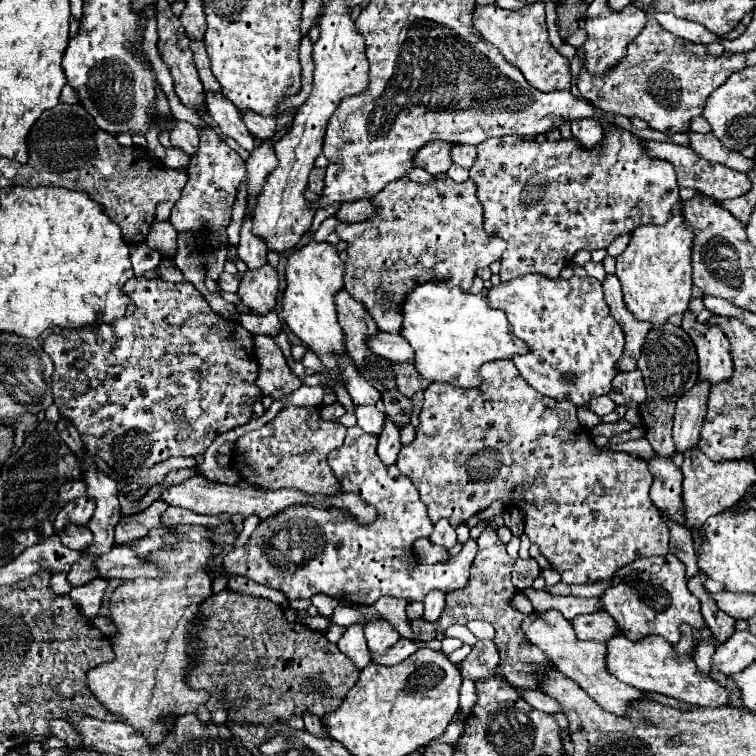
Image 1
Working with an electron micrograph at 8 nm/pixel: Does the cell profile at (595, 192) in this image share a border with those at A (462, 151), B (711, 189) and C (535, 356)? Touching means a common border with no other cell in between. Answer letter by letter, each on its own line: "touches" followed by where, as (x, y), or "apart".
A: touches (475, 156)
B: touches (663, 159)
C: touches (530, 273)

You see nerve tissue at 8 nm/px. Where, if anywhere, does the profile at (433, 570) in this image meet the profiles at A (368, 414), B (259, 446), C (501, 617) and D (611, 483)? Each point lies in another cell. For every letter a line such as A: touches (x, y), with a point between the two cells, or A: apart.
A: touches (366, 431)
B: touches (329, 465)
C: touches (469, 571)
D: touches (416, 490)

